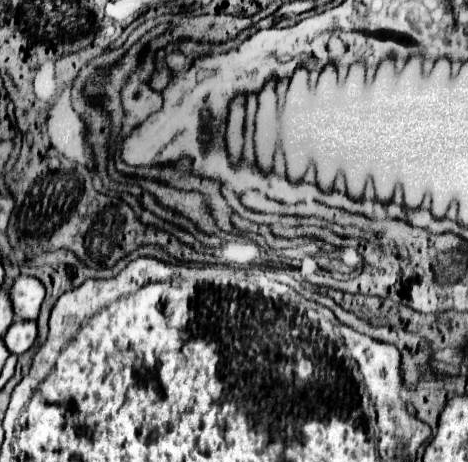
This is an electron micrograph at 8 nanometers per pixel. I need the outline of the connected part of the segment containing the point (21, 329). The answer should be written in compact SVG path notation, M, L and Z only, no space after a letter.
M16 320L4 334L4 344L10 354L24 354L36 340L38 326L32 320Z

